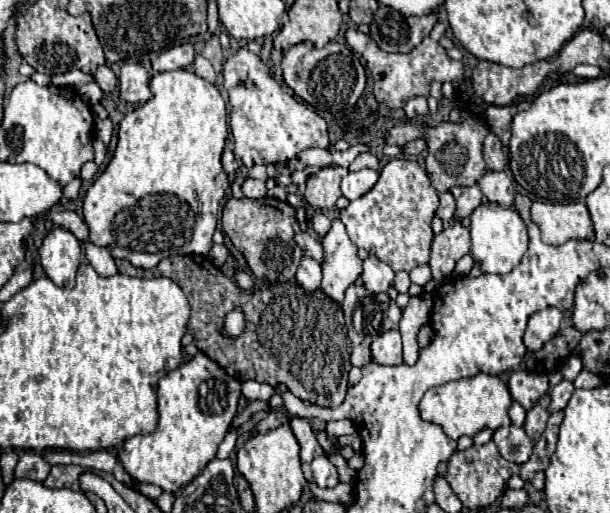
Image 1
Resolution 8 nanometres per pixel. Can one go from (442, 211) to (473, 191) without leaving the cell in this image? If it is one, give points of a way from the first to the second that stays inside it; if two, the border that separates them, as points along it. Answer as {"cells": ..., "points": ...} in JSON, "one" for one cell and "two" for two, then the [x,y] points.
{"cells":"two","points":[[451,192],[451,194],[453,194],[458,204],[458,217],[462,218],[464,221]]}

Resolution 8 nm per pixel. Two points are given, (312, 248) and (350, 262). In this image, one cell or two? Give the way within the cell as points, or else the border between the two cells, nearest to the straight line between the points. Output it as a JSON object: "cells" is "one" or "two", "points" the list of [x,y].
{"cells":"two","points":[[319,238],[324,250],[324,258],[321,263]]}

